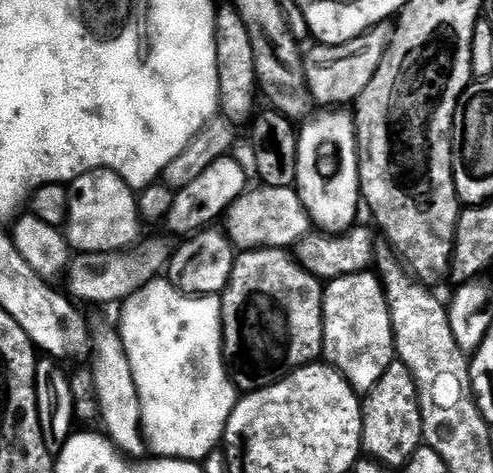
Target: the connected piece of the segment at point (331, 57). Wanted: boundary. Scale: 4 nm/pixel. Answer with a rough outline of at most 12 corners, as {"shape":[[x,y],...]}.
{"shape":[[394,23],[306,49],[307,92],[351,106],[395,41]]}

